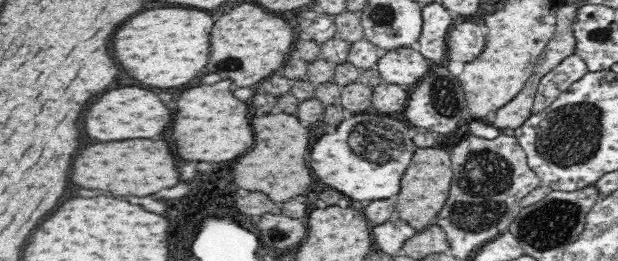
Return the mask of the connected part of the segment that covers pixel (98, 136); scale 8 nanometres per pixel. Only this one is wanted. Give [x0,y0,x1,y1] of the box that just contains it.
[84,88,172,142]

